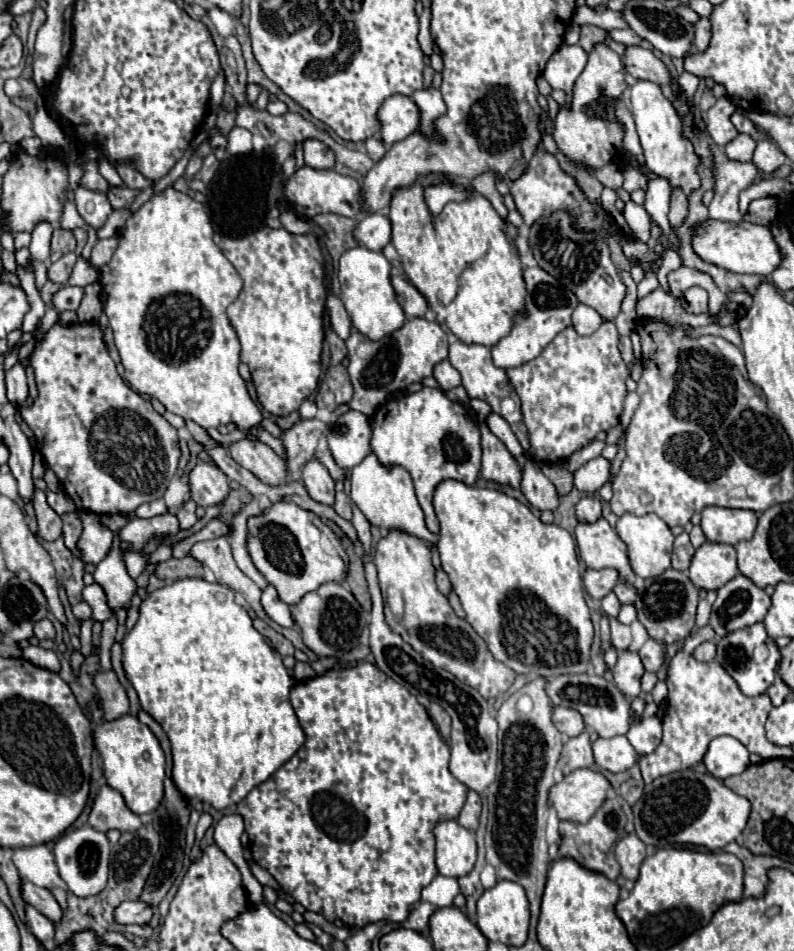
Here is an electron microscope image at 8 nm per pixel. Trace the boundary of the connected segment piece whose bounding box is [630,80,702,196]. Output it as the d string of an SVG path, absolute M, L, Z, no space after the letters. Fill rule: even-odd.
M638 80L630 88L630 108L632 108L636 132L640 136L640 144L644 150L644 160L646 160L648 170L652 174L668 180L672 190L682 188L682 192L686 196L696 192L702 184L700 176L698 176L700 156L696 154L692 140L682 134L682 122L672 106L672 102L662 96L662 88L654 82Z

